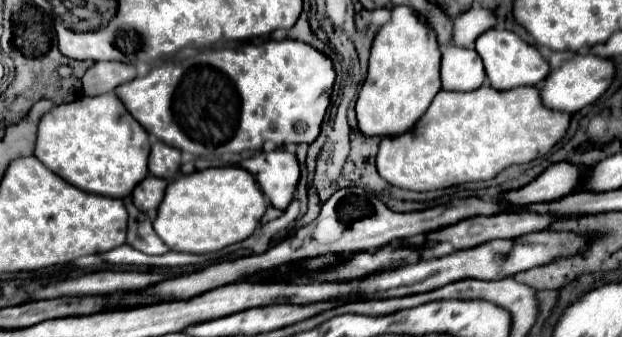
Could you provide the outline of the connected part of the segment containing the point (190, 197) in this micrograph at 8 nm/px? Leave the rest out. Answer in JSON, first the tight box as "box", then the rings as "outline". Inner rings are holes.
{"box":[153,167,267,253],"outline":[[[221,167],[179,175],[167,185],[153,227],[173,251],[211,253],[247,239],[259,225],[267,199],[253,175],[241,167]]]}

